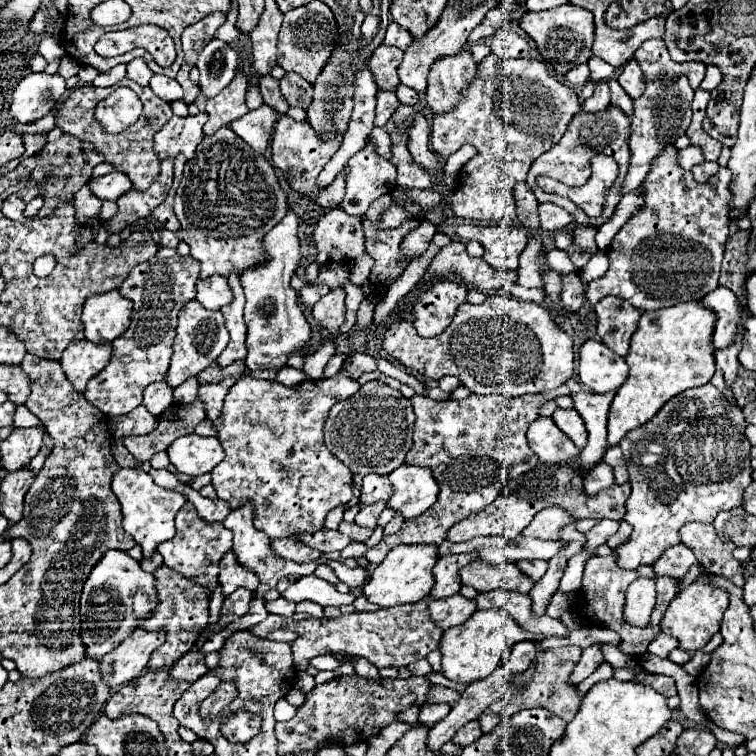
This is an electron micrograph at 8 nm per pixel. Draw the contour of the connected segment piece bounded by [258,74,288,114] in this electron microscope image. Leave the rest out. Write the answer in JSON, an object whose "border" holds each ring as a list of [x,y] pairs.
{"border":[[[266,74],[266,76],[262,76],[258,80],[258,86],[260,86],[260,94],[264,98],[264,104],[272,106],[278,114],[286,114],[288,102],[282,100],[282,94],[280,94],[280,88],[278,88],[278,80],[272,78],[270,74]]]}

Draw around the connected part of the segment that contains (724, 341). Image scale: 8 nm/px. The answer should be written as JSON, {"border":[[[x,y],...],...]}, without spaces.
{"border":[[[718,286],[714,292],[702,298],[702,304],[712,308],[718,314],[716,330],[714,330],[714,346],[718,350],[728,348],[734,342],[734,336],[738,332],[738,320],[740,320],[738,298],[728,288]]]}

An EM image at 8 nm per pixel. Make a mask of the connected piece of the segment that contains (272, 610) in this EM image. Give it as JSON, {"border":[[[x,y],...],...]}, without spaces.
{"border":[[[278,598],[274,602],[266,602],[266,612],[268,614],[280,614],[280,616],[292,616],[294,614],[294,608],[296,604],[284,600],[284,598]]]}

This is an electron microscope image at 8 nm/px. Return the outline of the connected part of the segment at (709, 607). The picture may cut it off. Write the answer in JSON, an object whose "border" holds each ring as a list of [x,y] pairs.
{"border":[[[700,574],[696,578],[696,582],[692,582],[690,586],[686,586],[668,606],[666,616],[662,620],[662,632],[674,636],[680,642],[680,648],[686,652],[696,652],[700,648],[704,648],[710,638],[720,630],[722,624],[722,616],[728,608],[728,594],[724,590],[712,588],[704,574]]]}

